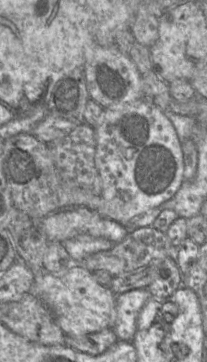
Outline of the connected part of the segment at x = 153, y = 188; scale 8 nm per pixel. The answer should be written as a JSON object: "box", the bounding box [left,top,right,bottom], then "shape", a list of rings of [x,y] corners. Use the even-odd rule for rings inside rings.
{"box":[95,99,184,220],"shape":[[[144,99],[103,110],[96,134],[95,165],[101,178],[101,196],[125,220],[159,207],[184,182],[182,142],[167,112]]]}

